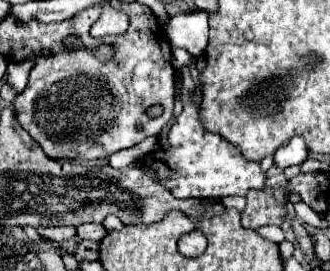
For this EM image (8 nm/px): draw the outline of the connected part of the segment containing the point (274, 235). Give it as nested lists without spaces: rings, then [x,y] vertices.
[[[266,226],[266,228],[260,228],[260,230],[256,230],[256,232],[262,234],[266,240],[276,242],[276,244],[280,244],[280,242],[284,240],[284,232],[282,232],[280,226]]]

